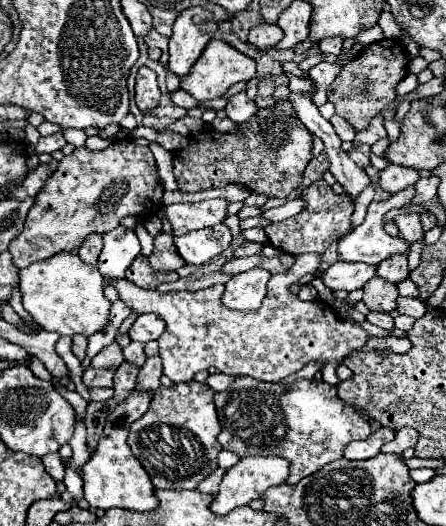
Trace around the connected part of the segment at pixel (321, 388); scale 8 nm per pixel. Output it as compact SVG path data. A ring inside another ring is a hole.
M237 376L231 382L231 390L215 392L215 406L221 422L219 442L223 450L235 452L237 456L281 456L289 460L287 484L297 484L301 478L313 474L321 466L343 458L343 450L353 440L363 440L371 434L371 426L365 416L345 406L337 398L337 388L321 380L295 380L293 384L271 384L253 380L249 376Z

